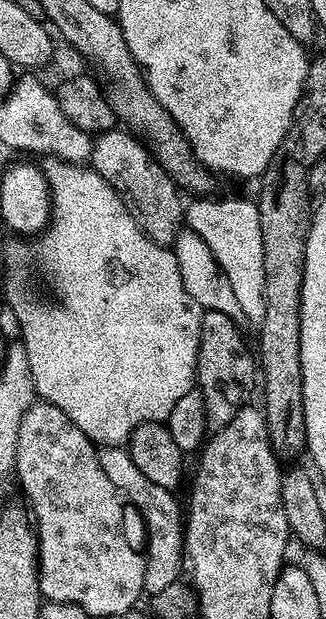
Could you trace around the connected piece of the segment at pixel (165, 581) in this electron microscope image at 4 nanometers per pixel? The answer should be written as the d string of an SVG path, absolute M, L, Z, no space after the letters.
M126 447L98 449L99 461L101 462L101 470L105 470L105 474L109 478L109 482L113 482L113 486L119 489L122 499L128 505L131 504L137 511L143 515L143 520L147 523L147 548L145 547L145 578L143 579L144 593L150 594L157 590L165 590L165 586L173 586L173 582L180 579L181 573L185 568L185 512L175 501L176 493L165 486L157 486L157 482L152 482L149 478L145 478L145 474L141 474L141 470L137 470L137 466L133 462L133 458L127 453Z

